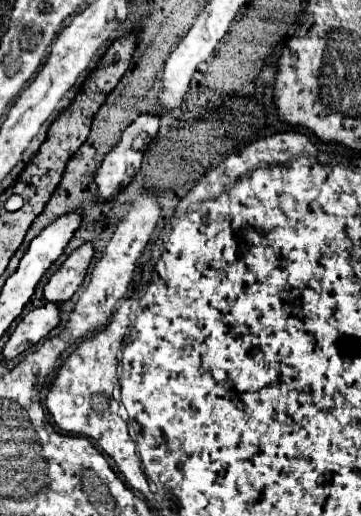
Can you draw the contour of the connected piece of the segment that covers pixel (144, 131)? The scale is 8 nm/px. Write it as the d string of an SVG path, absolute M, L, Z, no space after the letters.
M141 113L123 133L121 141L113 151L103 159L101 167L95 173L95 183L99 195L119 193L129 185L133 175L139 171L147 143L159 131L159 115Z

